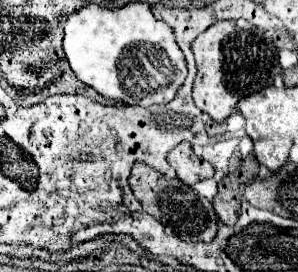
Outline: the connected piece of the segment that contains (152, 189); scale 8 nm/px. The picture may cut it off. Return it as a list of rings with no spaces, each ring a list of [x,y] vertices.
[[[136,163],[130,175],[130,189],[134,191],[136,199],[142,203],[144,211],[156,217],[160,223],[170,225],[174,233],[184,241],[212,241],[218,231],[218,217],[212,209],[212,203],[192,191],[192,187],[184,185],[180,179],[164,179],[156,169]]]

